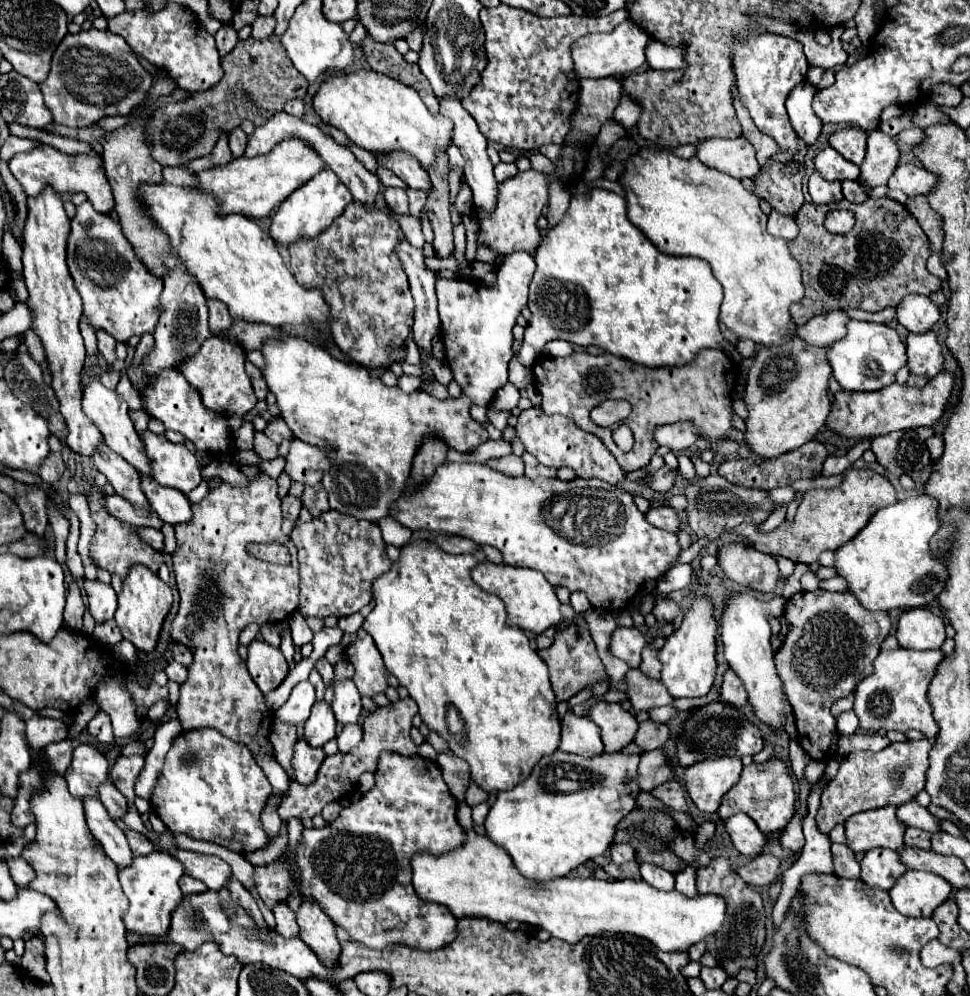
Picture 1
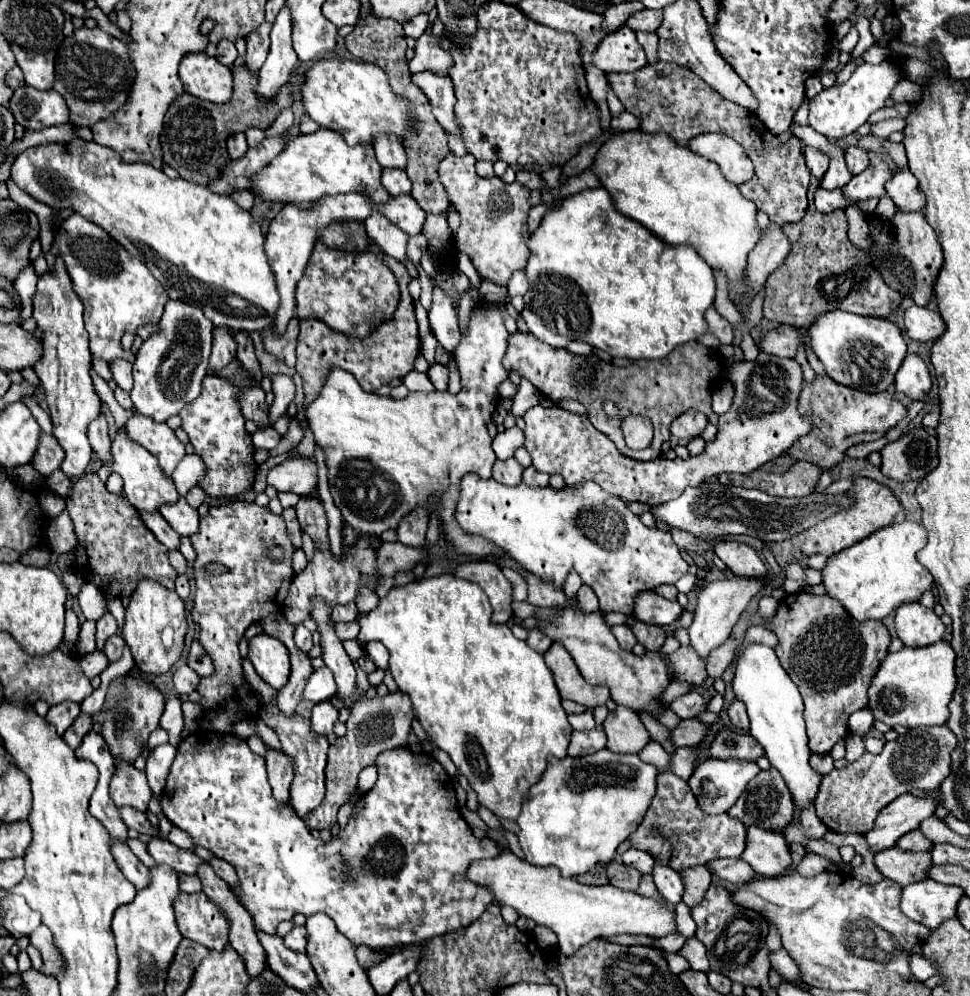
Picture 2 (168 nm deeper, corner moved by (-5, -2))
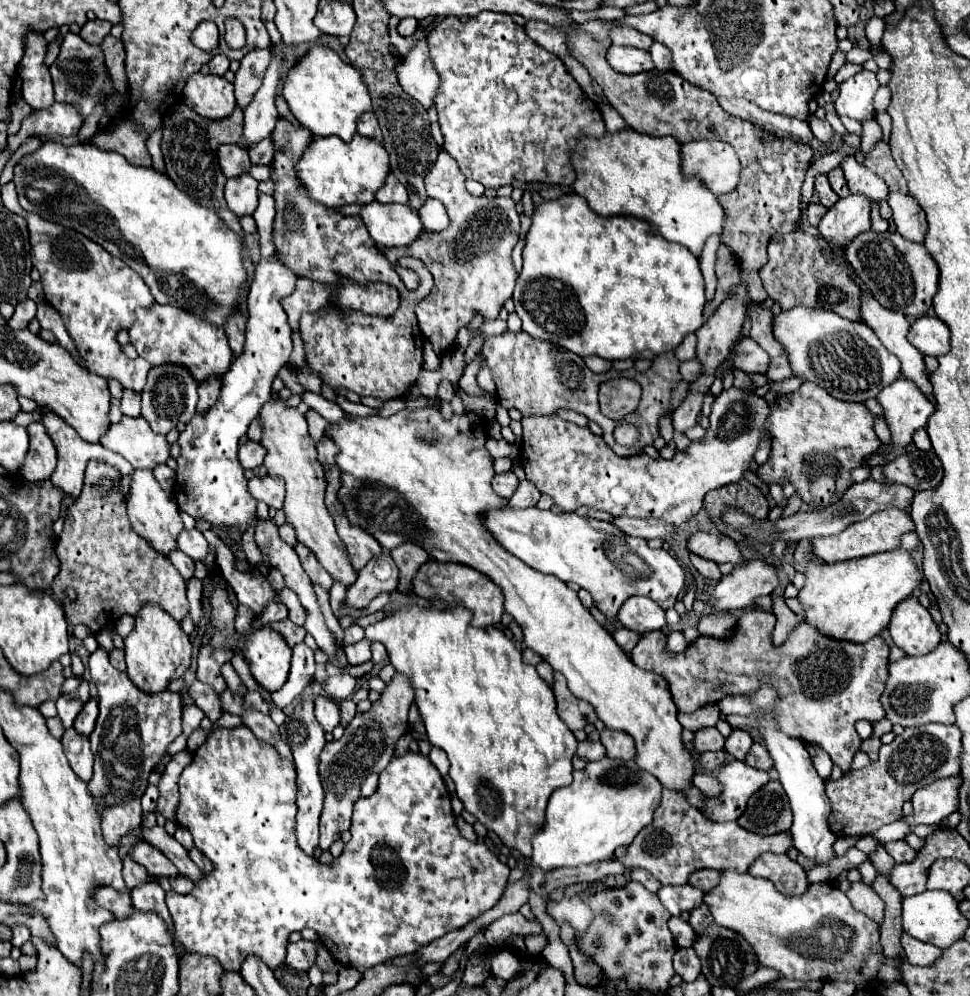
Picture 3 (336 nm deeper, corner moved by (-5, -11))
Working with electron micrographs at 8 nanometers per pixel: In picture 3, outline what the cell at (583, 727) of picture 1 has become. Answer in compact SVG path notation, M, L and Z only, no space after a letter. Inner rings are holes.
M585 739L577 747L577 753L573 757L573 769L583 769L589 761L597 761L603 757L605 757L605 747L599 741Z

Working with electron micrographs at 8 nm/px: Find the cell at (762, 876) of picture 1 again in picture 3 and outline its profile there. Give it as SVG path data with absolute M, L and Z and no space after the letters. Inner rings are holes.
M699 869L689 879L689 883L693 887L703 889L705 893L711 891L711 889L715 889L715 885L719 885L719 881L721 881L721 871L717 871L717 869Z

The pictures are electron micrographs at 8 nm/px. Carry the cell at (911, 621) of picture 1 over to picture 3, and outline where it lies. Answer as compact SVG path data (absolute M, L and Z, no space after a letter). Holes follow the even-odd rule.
M907 597L895 607L889 631L893 643L907 655L927 655L941 643L937 623L917 597Z

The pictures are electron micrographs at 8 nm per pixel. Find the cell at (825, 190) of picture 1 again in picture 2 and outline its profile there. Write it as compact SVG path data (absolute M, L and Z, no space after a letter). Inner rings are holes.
M817 188L815 192L815 208L819 212L833 212L837 208L847 208L849 200L843 196L843 192L837 190L825 190L825 188Z

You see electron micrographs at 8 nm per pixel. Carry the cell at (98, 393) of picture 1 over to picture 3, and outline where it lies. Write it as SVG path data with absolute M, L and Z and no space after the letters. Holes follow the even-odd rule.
M135 469L129 477L131 477L131 489L127 495L127 513L129 513L129 521L133 529L141 537L145 537L155 551L169 555L173 549L177 549L175 539L183 529L183 521L179 517L175 497L161 489L151 469Z

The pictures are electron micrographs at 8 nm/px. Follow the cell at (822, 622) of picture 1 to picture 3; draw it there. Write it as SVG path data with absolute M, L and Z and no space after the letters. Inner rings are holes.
M753 607L739 617L731 641L701 635L677 655L665 653L667 635L663 631L643 633L631 651L631 659L637 667L665 677L673 701L683 713L717 703L727 695L751 693L759 683L769 681L781 693L777 709L781 731L807 745L821 747L829 753L831 761L847 773L853 755L861 747L861 739L855 733L855 721L865 719L875 723L885 717L879 697L887 679L889 645L881 637L873 637L867 643L833 639L819 633L811 623L799 621L789 633L789 639L775 647L775 623L777 617L773 613Z

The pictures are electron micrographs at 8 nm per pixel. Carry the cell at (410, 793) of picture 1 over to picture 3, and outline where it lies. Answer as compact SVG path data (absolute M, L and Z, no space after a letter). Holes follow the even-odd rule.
M245 725L235 727L235 729L221 729L221 731L215 731L207 737L207 741L193 753L193 761L183 769L183 773L179 777L179 795L181 795L181 799L179 799L179 805L177 805L175 821L177 821L177 825L185 827L193 835L195 847L207 859L213 861L215 871L211 875L205 875L205 879L199 881L189 895L179 895L175 891L167 893L167 907L169 907L169 913L171 913L173 923L175 923L175 939L189 953L217 957L225 971L239 971L243 959L249 953L255 953L271 969L277 969L285 961L285 947L287 947L289 935L293 931L303 931L305 927L317 931L323 945L331 951L331 955L339 963L343 963L345 967L355 967L359 971L365 971L365 969L369 969L373 965L379 965L379 963L385 963L385 961L389 961L397 955L411 955L419 947L429 945L431 941L443 937L449 931L463 929L475 917L479 917L487 909L493 909L497 905L497 901L501 899L505 887L507 887L509 867L505 863L501 863L497 859L497 855L493 851L489 851L489 847L485 843L467 841L459 833L459 829L455 825L451 801L449 801L449 791L447 791L437 767L427 757L423 757L421 753L411 753L409 751L403 757L393 757L391 763L387 765L387 769L383 769L383 773L379 773L377 791L371 797L365 797L365 799L361 797L355 803L353 819L351 819L351 841L345 843L343 853L337 859L333 859L329 865L317 861L313 855L303 853L297 845L297 837L295 837L295 813L297 813L297 805L295 805L295 765L291 761L283 761L271 745L265 745L265 743L257 741L255 735L251 733L251 729L247 729Z

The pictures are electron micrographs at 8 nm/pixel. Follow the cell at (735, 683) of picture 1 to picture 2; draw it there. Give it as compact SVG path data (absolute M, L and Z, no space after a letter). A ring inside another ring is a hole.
M733 700L733 704L729 706L729 718L731 718L731 724L735 728L749 732L749 718L747 718L747 712L743 708L743 702Z

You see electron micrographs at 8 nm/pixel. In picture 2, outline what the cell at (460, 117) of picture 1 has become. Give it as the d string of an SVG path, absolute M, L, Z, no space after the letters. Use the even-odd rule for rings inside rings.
M425 70L425 72L411 74L411 82L415 86L419 86L423 90L423 94L429 98L429 104L431 104L431 110L433 110L437 122L451 134L459 136L459 126L455 124L455 114L453 114L455 92L453 92L451 78Z

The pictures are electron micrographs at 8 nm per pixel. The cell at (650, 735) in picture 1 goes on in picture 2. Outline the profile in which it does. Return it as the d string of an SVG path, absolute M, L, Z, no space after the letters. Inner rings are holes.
M699 718L681 720L681 724L673 730L673 744L675 744L675 748L695 746L707 736L707 732L709 732L709 726L703 724Z

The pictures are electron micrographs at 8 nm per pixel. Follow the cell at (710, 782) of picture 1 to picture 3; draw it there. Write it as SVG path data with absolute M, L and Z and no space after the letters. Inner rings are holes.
M731 761L719 769L717 781L721 783L721 793L717 797L707 797L703 793L705 807L701 813L709 821L723 823L739 819L747 799L769 781L769 775L745 765L743 761Z

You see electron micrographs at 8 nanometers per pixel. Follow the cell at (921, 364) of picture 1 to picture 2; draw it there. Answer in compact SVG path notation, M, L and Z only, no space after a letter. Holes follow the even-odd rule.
M909 354L895 376L897 392L903 392L911 400L927 400L931 384L933 382L927 364L919 356Z

